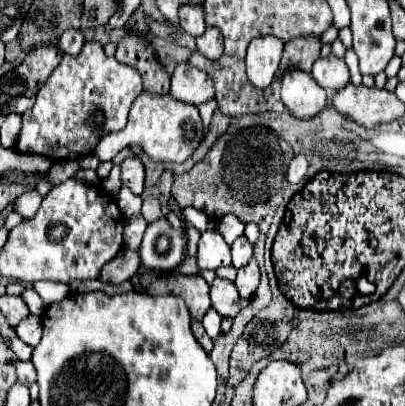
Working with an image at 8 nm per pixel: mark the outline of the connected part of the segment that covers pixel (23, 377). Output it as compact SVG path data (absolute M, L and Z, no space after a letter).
M18 360L16 362L16 374L18 374L18 380L26 386L30 386L30 382L36 382L36 368L32 362Z

